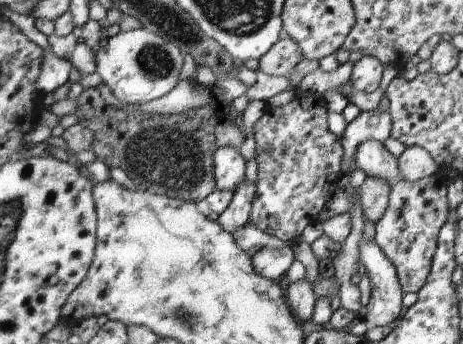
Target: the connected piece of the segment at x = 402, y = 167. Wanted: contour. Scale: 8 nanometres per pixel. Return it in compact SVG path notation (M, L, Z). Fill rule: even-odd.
M410 146L406 147L399 156L398 170L400 171L400 179L417 182L437 173L440 168L427 150L420 146Z

